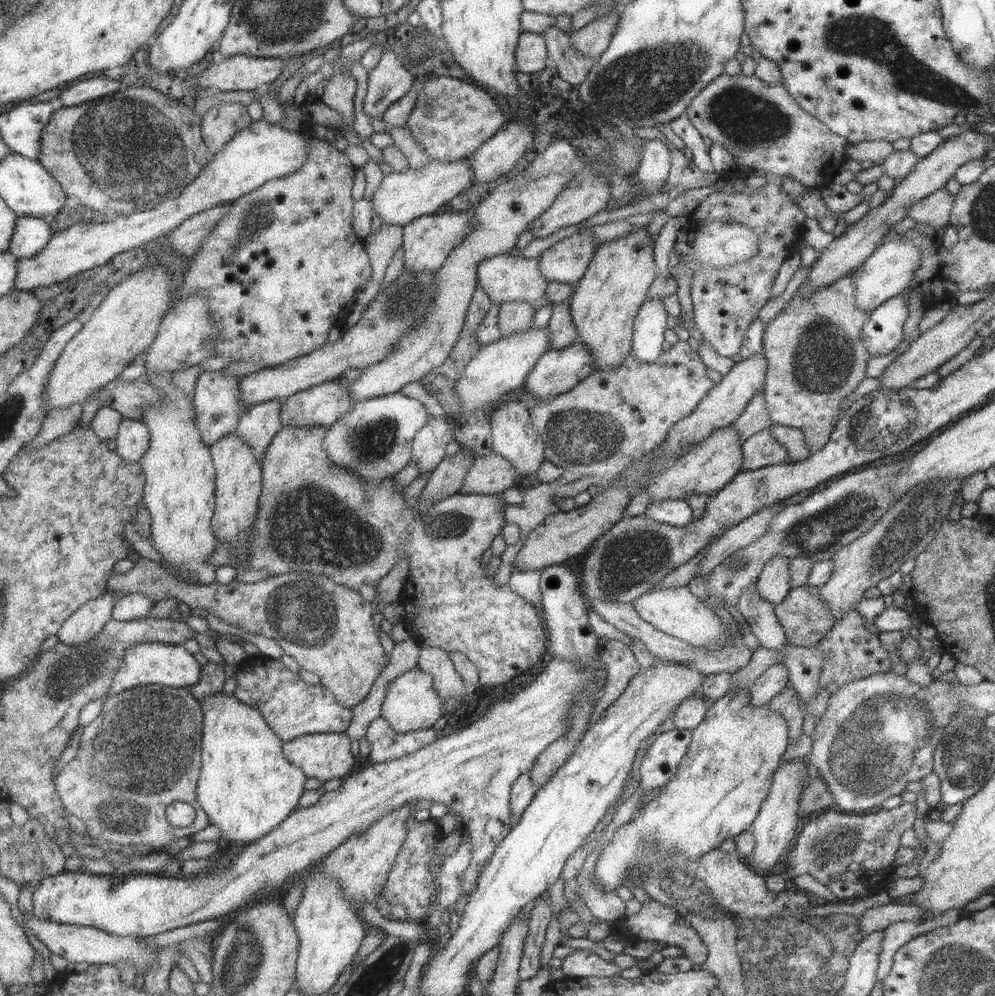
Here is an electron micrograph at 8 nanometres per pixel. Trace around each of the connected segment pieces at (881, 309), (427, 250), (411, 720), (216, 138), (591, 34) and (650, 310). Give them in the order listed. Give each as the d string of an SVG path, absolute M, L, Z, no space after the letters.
M895 295L871 310L860 330L860 341L870 357L889 354L903 339L903 322L908 316L906 302Z
M473 207L467 210L443 213L441 215L421 215L402 226L402 271L418 273L419 271L436 272L443 264L448 252L470 231L470 218L474 214Z
M416 666L389 681L382 700L381 717L389 723L395 732L429 728L437 719L441 718L440 702L441 698L435 692L432 676Z
M221 103L201 116L200 133L208 154L217 154L231 137L251 123L246 106L240 103Z
M607 14L596 18L583 28L573 31L570 36L572 47L583 56L588 56L595 61L608 47L613 31L617 29L619 14Z
M661 297L646 299L639 307L633 321L631 353L641 364L653 364L658 360L667 317Z

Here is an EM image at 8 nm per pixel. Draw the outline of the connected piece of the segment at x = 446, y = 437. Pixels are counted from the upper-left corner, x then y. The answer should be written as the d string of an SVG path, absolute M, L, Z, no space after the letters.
M427 410L427 422L422 429L420 429L413 438L411 456L419 467L421 473L433 470L439 461L446 455L445 447L452 440L450 434L450 427L445 421L445 417L429 415Z

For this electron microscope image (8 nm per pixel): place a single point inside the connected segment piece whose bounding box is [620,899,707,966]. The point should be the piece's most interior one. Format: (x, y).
(655, 921)

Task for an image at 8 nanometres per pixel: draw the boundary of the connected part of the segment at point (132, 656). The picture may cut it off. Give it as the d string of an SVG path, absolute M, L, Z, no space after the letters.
M159 642L137 644L125 653L124 662L115 673L109 694L118 695L139 685L162 684L166 687L179 688L194 685L200 675L200 665L193 653L181 645Z

